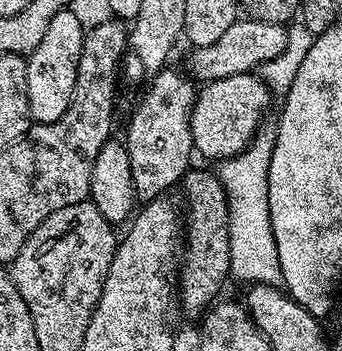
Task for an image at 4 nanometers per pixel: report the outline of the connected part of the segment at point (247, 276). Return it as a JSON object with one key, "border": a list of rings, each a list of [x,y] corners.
{"border":[[[257,134],[241,155],[222,159],[218,163],[218,174],[226,189],[230,209],[230,275],[241,279],[244,285],[281,282],[278,245],[274,241],[274,229],[270,225],[270,157],[276,144],[275,134]]]}

